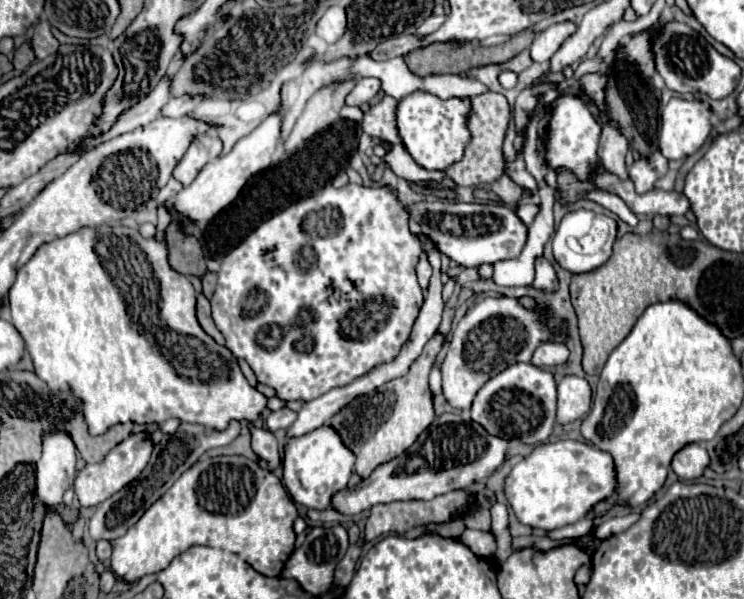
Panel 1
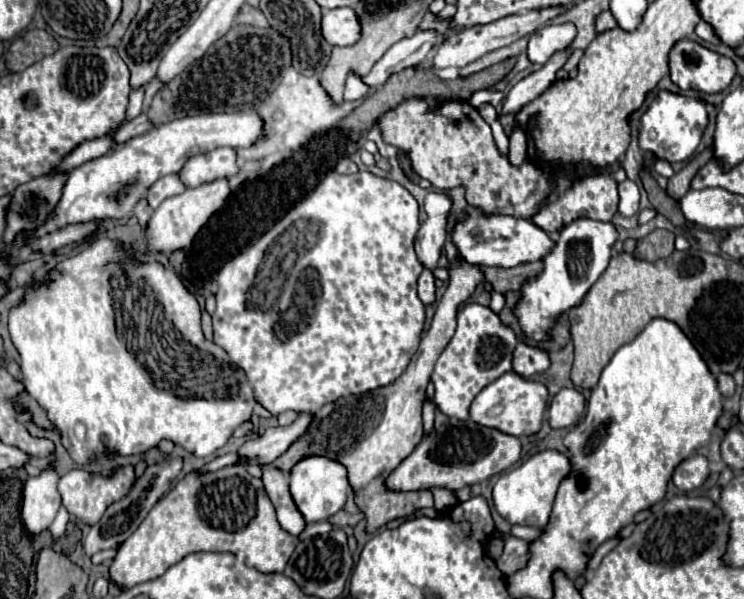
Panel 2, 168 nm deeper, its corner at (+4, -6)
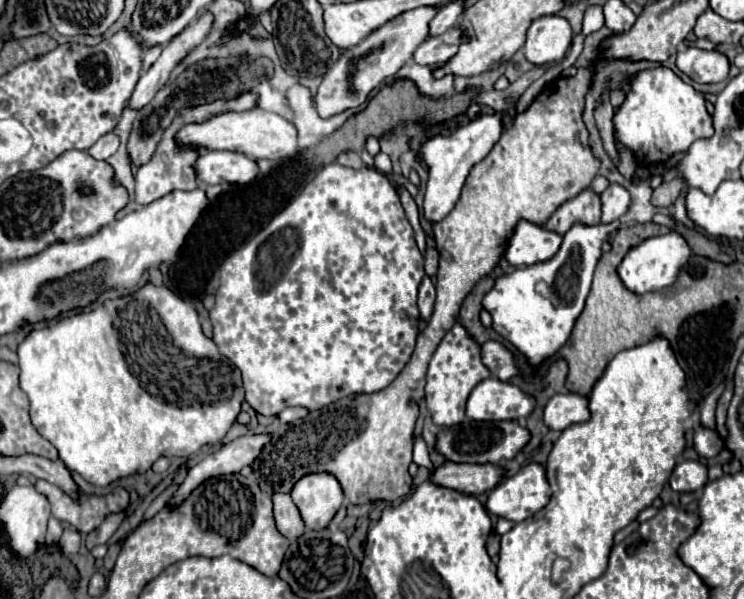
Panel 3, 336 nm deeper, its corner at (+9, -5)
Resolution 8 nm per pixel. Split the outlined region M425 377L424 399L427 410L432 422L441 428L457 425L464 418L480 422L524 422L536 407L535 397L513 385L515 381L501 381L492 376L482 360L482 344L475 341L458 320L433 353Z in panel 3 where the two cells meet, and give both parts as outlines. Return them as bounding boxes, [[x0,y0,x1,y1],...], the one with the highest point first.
[[424,320,492,428],[466,376,536,421]]

